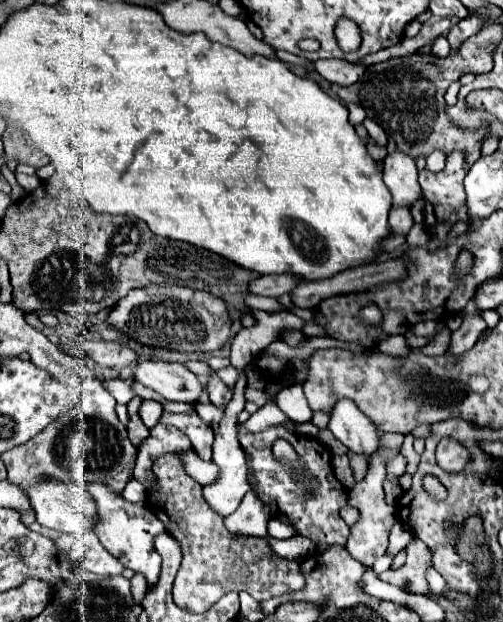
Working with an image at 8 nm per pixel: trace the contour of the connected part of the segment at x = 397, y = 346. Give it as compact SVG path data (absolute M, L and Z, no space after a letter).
M391 335L387 341L383 341L383 345L377 351L393 355L393 357L405 357L407 353L411 353L411 349L405 345L403 335Z

